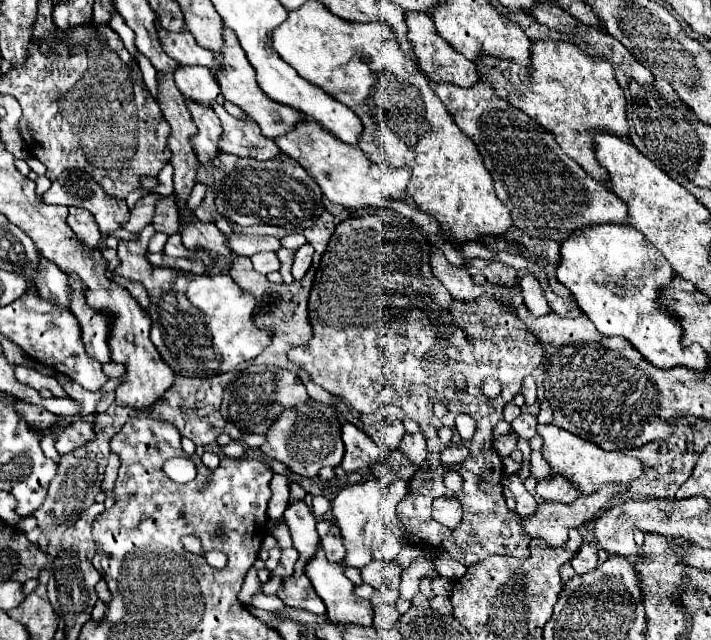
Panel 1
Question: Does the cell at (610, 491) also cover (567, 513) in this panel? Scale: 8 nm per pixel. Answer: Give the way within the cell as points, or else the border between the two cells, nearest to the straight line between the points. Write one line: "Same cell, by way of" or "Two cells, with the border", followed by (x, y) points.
Same cell, by way of (586, 514)

